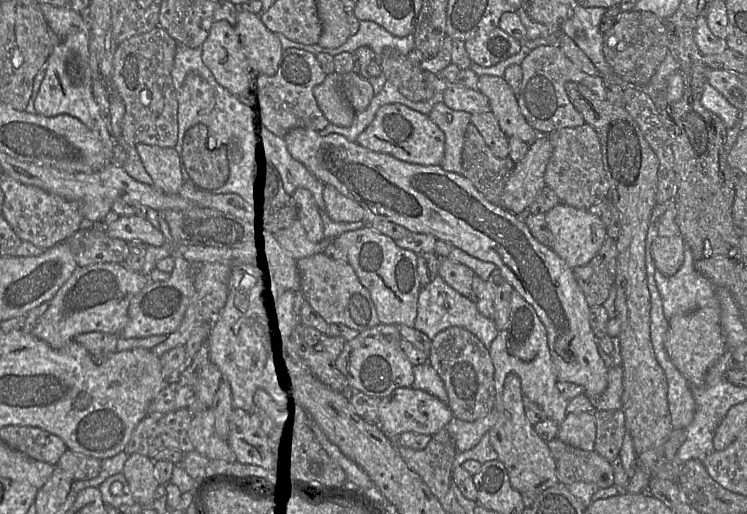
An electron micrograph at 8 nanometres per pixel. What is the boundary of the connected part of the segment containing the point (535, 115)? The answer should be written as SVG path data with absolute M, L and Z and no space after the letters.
M540 45L529 51L520 63L522 80L516 95L521 114L539 135L548 135L562 127L576 127L585 120L570 101L565 84L578 82L601 99L606 99L604 80L600 75L590 75L577 67L557 45Z

